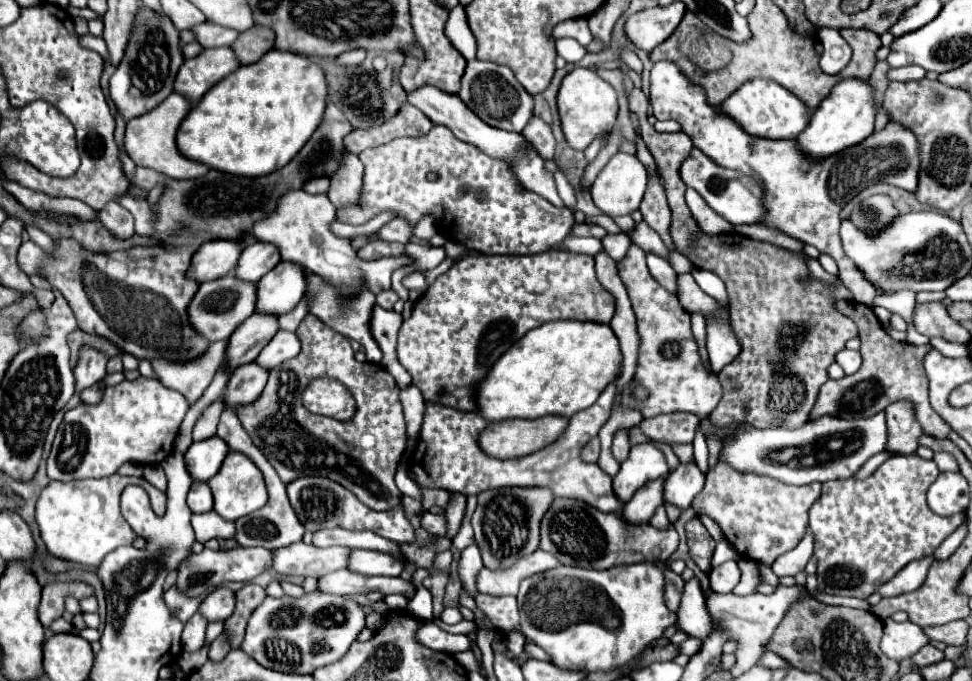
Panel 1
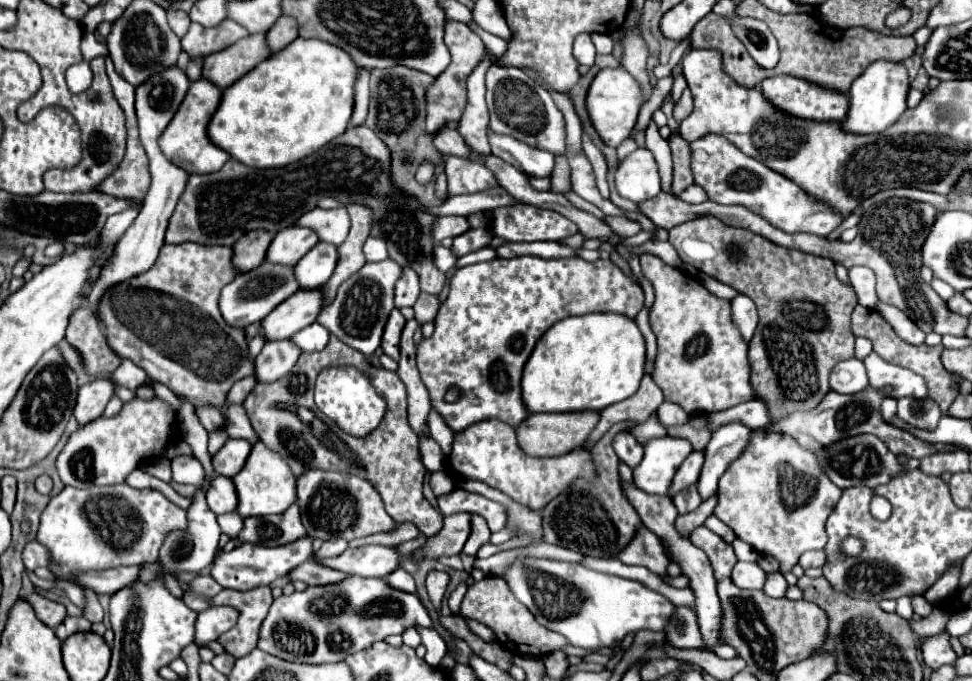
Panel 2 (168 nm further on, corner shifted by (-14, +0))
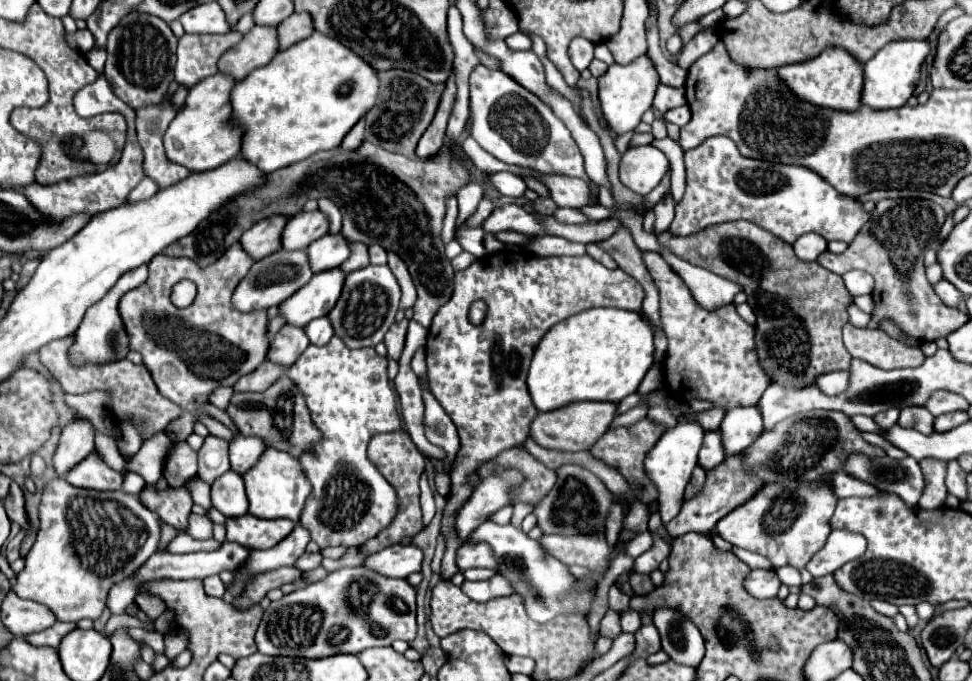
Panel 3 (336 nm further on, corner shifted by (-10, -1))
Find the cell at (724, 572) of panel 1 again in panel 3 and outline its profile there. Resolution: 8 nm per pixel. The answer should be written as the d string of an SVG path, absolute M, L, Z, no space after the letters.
M751 570L747 576L747 590L755 598L775 598L781 588L781 580L775 572L769 570Z

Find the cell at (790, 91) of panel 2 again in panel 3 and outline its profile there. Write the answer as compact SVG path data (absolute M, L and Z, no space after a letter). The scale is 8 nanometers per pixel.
M831 46L811 60L781 66L779 76L783 78L783 82L787 82L787 86L791 86L791 90L795 90L795 94L799 94L799 98L807 98L807 102L817 102L817 106L847 112L853 112L861 106L863 64L843 48Z

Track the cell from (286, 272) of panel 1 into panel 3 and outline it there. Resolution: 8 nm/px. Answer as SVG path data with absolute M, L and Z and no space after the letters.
M325 234L319 240L315 240L309 248L309 262L311 270L331 270L341 266L349 258L349 242L343 234Z

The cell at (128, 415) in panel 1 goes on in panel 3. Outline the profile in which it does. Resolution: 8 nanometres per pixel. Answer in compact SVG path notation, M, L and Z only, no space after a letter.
M97 452L89 454L87 460L83 460L79 466L75 466L75 470L71 470L71 474L67 474L65 480L79 488L93 488L93 490L103 490L103 492L119 490L121 482L123 482L121 474L113 472L99 458Z

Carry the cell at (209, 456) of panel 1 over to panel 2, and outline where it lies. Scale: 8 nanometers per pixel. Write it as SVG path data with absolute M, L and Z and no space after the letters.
M227 439L225 445L213 455L211 465L213 465L217 475L233 477L235 473L241 471L249 451L251 451L251 445L247 445L247 441L243 441L243 439Z

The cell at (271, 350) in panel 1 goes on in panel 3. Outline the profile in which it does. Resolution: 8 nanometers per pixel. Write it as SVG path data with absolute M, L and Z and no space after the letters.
M327 316L313 320L311 324L305 326L305 330L307 330L307 336L309 336L311 344L315 344L315 346L325 346L333 336L333 326L331 326Z

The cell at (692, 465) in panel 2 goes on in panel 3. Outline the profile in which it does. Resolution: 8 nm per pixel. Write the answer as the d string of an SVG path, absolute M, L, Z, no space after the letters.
M719 428L707 432L703 446L701 446L701 452L699 452L699 466L703 470L715 468L719 462L723 462L723 458L725 458L723 452L725 452L725 448L723 448L723 438L721 438Z

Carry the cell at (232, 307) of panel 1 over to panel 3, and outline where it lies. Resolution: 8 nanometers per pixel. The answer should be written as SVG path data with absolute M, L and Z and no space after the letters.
M277 250L261 260L257 260L249 274L243 278L243 282L239 282L235 294L233 294L233 306L237 310L243 312L251 312L251 310L265 310L271 306L281 304L283 300L287 300L289 296L293 296L301 286L305 286L311 280L313 272L309 266L309 256L307 250Z

